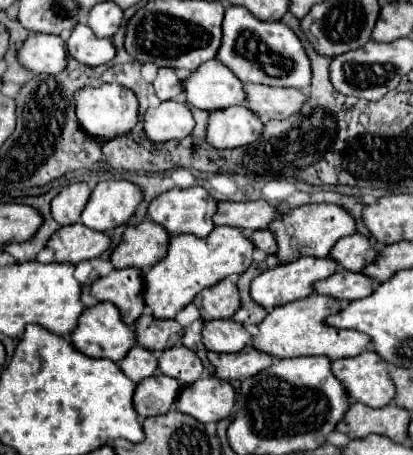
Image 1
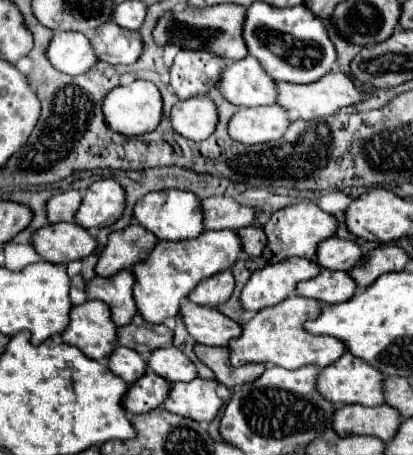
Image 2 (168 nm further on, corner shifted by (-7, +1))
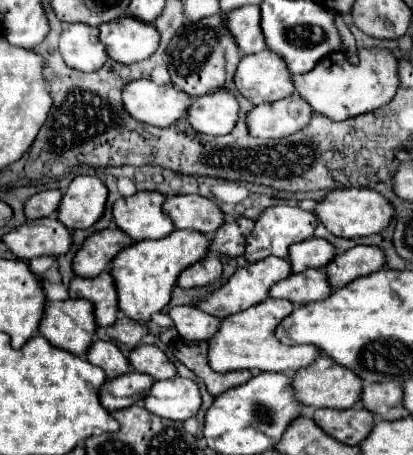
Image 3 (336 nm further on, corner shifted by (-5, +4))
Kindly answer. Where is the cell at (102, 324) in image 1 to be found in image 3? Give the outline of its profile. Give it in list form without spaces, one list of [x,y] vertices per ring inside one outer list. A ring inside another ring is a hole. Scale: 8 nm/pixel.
[[[83,298],[49,302],[39,330],[53,346],[85,358],[97,332],[95,308]]]

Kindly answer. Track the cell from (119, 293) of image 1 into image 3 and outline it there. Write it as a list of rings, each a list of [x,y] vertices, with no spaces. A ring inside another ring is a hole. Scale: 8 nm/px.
[[[101,272],[97,278],[75,276],[69,284],[69,296],[93,302],[99,326],[111,326],[117,320],[119,312],[117,290],[115,290],[115,280],[109,272]]]

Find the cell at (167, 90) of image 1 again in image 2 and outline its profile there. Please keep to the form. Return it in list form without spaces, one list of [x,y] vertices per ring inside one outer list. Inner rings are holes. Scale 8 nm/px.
[[[181,49],[171,65],[171,87],[179,99],[205,95],[217,85],[223,59],[211,51]]]

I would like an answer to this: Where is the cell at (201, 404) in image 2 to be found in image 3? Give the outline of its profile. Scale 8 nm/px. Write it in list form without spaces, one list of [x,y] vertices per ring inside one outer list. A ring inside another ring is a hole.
[[[173,378],[155,382],[149,396],[143,400],[145,408],[157,416],[171,420],[187,420],[201,408],[199,386],[189,378]]]

